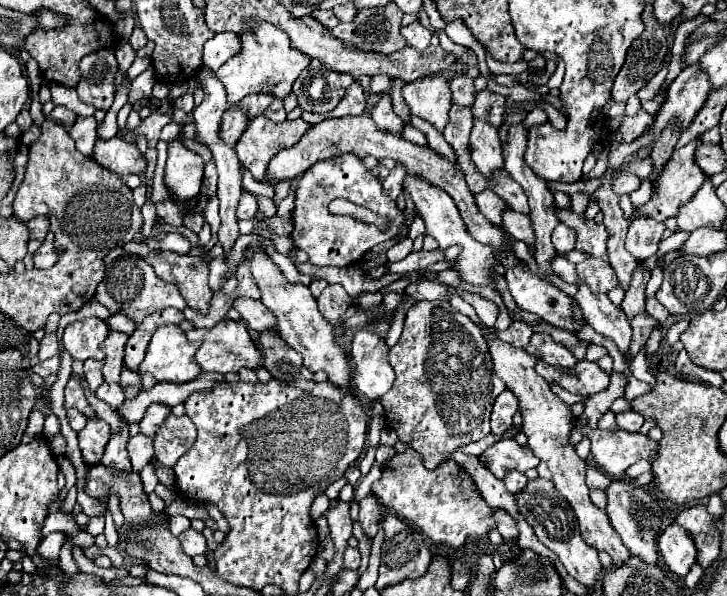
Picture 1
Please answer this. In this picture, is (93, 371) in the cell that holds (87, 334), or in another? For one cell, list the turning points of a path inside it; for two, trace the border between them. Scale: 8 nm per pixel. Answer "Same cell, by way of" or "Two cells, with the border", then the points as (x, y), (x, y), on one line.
Two cells, with the border (84, 362), (88, 359), (105, 360)

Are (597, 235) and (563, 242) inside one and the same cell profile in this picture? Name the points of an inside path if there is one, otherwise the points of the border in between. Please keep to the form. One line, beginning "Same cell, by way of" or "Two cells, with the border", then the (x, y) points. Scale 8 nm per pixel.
Two cells, with the border (561, 222), (565, 223), (568, 227), (571, 227), (577, 233), (577, 241), (575, 244), (575, 248)

